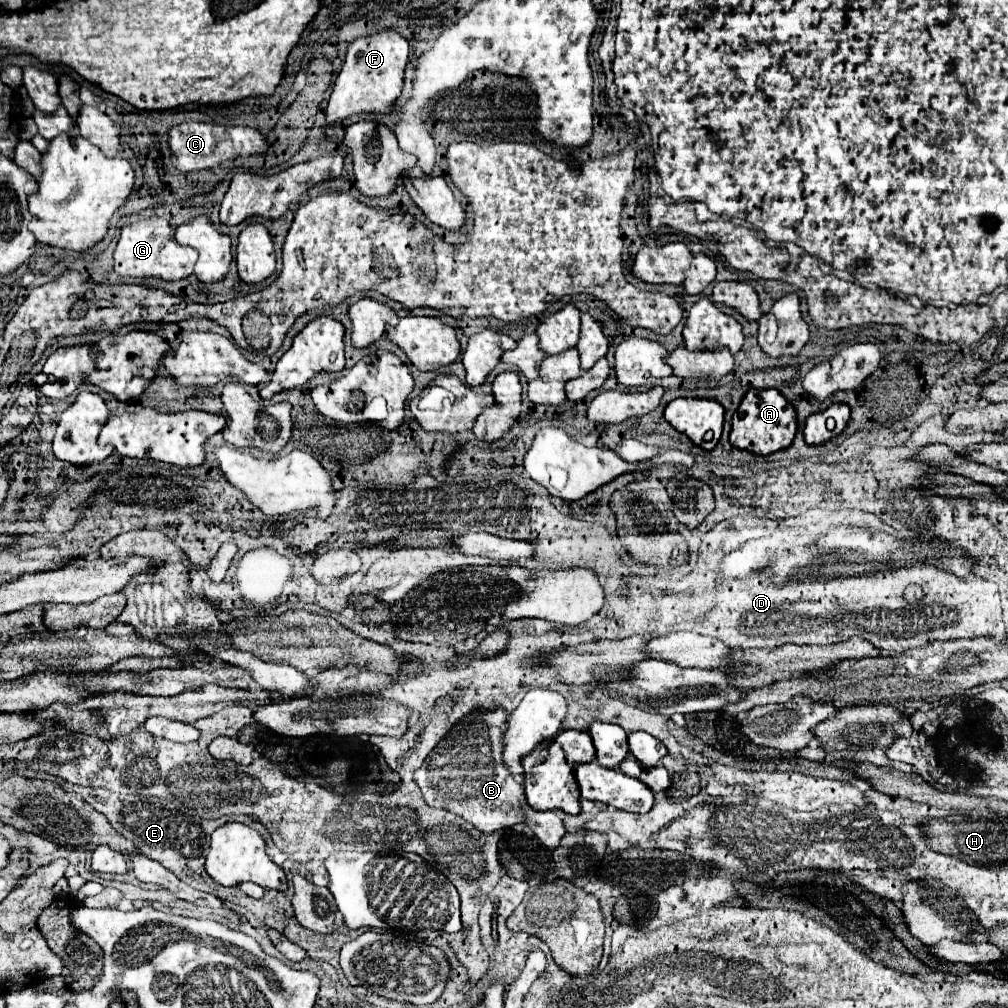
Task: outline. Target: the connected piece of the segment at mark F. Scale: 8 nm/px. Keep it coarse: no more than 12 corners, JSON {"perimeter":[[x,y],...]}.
{"perimeter":[[380,31],[350,43],[328,125],[388,115],[402,97],[408,41]]}

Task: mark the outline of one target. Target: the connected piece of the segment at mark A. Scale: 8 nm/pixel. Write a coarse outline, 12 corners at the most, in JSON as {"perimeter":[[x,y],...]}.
{"perimeter":[[752,389],[734,413],[730,443],[754,455],[790,447],[794,407]]}

